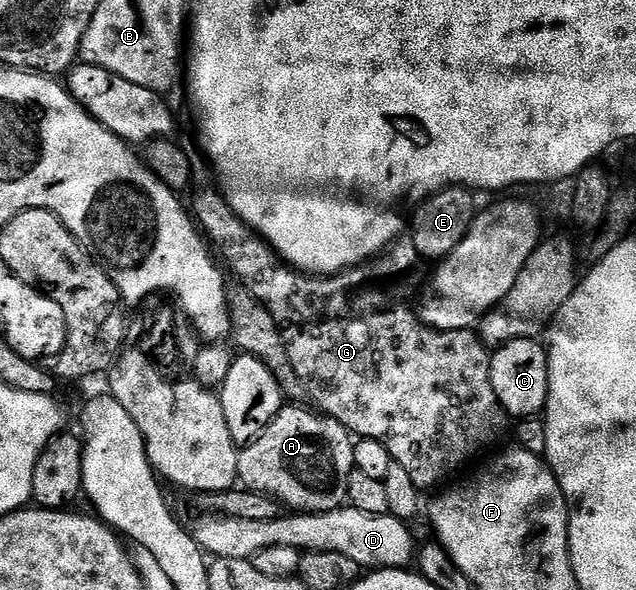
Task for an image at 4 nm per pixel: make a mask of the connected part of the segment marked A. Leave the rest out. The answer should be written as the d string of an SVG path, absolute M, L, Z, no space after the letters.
M285 405L281 412L263 429L258 439L244 444L237 457L237 478L242 488L270 495L282 508L293 513L327 513L336 507L346 506L347 481L355 470L354 436L339 421L330 419L320 410L308 411L305 405Z

